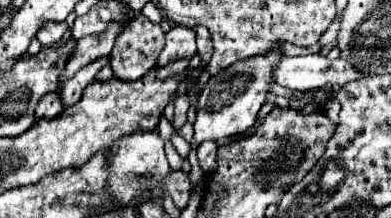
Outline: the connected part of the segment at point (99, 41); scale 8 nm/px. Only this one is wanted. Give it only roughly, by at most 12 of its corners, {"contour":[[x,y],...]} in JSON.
{"contour":[[121,25],[77,41],[61,83],[81,67],[107,57]]}

